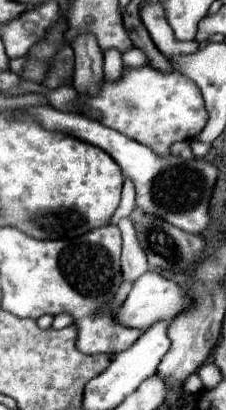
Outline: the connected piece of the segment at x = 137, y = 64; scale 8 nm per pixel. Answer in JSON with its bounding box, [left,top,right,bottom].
[123,48,145,70]

